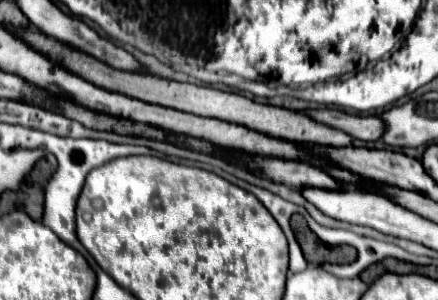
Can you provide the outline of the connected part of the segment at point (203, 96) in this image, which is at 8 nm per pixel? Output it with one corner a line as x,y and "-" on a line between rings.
32,28
22,30
26,42
36,48
38,52
50,56
50,58
60,58
62,66
66,66
70,72
82,76
84,80
92,82
94,86
100,86
104,90
110,92
118,92
148,104
158,104
158,106
166,106
166,108
174,108
180,112
190,112
196,116
208,116
208,118
218,118
224,122
234,122
240,126
246,126
250,130
262,132
266,136
272,138
280,138
280,140
290,140
290,142
312,142
312,144
324,144
324,146
350,146
352,138
340,130
328,128
324,124
318,124
314,120
310,120
308,116
302,116
300,112
294,110
286,110
286,108
276,108
276,106
268,106
268,104
258,104
246,96
240,94
232,94
232,92
220,92
208,86
196,86
196,84
182,84
182,82
174,82
174,80
164,80
152,74
132,74
132,72
122,72
122,70
114,70
98,60
94,60
92,56
78,52
66,44
60,44
58,40
52,40
48,36
44,36
42,32
34,32

